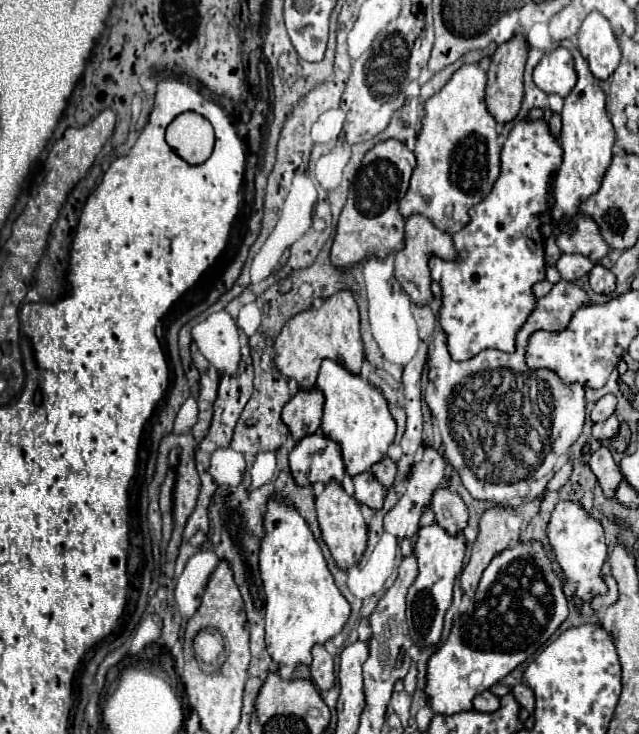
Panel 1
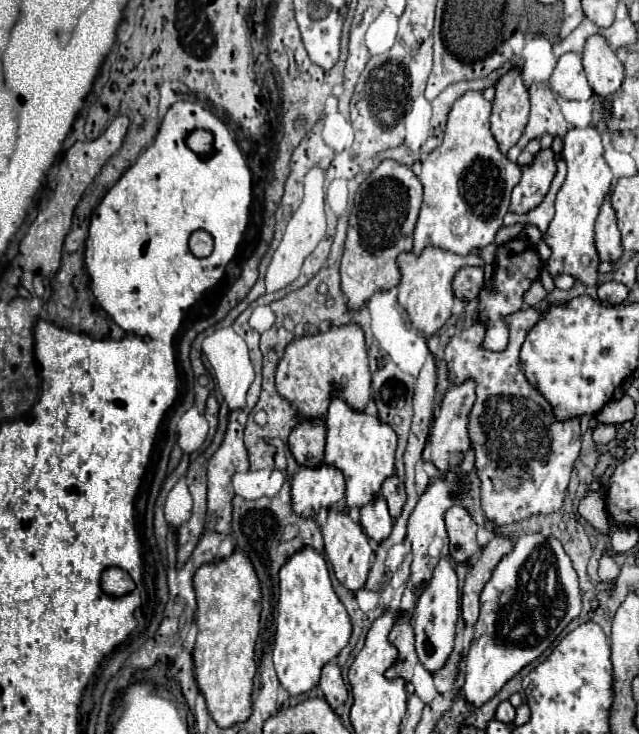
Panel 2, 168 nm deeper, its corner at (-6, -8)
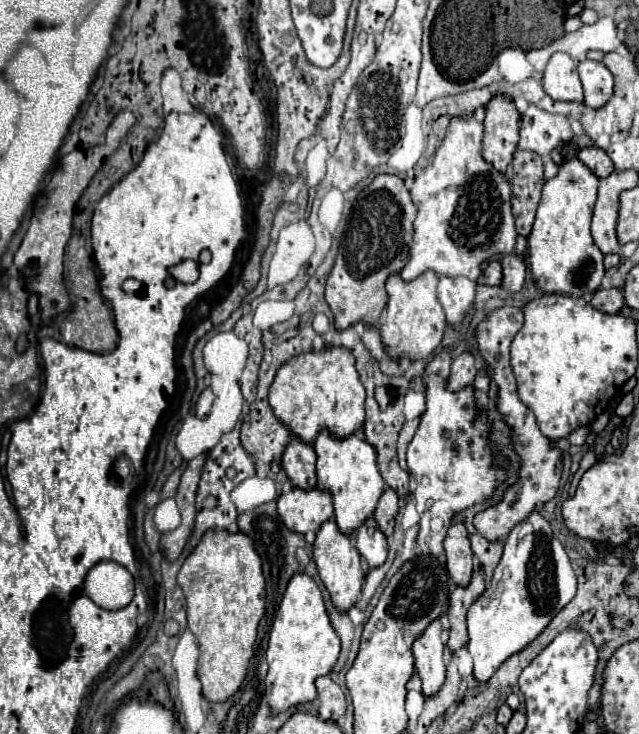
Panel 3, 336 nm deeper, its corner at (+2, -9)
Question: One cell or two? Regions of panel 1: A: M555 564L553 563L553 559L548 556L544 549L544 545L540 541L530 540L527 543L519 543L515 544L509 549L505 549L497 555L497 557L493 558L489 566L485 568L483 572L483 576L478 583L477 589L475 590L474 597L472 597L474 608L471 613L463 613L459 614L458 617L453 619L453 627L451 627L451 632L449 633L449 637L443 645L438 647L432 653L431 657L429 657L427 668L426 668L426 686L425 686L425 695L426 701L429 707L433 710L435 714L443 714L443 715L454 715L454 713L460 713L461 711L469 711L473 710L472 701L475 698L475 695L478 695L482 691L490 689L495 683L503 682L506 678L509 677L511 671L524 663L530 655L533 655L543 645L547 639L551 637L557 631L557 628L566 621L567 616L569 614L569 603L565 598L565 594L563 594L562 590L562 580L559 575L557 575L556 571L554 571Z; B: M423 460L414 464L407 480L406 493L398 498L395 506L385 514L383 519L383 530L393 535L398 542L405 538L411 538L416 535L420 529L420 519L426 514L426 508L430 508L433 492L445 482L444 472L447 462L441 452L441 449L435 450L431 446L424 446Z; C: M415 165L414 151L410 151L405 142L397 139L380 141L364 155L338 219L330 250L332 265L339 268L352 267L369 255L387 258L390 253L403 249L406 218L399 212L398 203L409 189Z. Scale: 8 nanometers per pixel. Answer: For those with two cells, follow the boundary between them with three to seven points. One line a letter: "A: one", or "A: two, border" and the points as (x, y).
A: one
B: one
C: one

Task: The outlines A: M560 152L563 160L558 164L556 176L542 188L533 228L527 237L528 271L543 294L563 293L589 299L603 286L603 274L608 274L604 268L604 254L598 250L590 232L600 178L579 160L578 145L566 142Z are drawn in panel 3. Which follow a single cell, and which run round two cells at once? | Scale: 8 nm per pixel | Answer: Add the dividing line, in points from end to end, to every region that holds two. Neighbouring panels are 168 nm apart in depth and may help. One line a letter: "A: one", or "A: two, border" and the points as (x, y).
A: one

